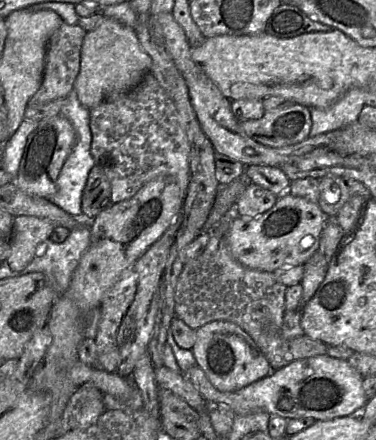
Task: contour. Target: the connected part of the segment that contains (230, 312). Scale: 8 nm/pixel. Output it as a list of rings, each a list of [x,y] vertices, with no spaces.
[[[234,212],[210,232],[211,238],[204,252],[185,264],[176,286],[176,316],[196,330],[212,321],[235,323],[252,337],[272,370],[295,360],[326,355],[327,345],[321,341],[305,335],[291,340],[282,336],[287,286],[280,283],[273,272],[248,268],[233,257],[226,234],[236,215],[239,216]]]

